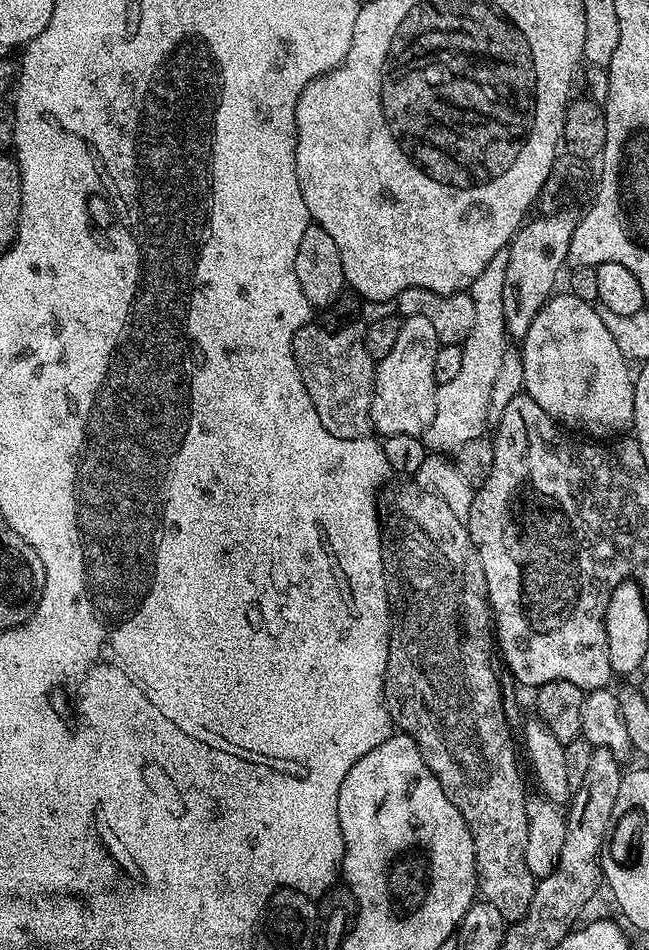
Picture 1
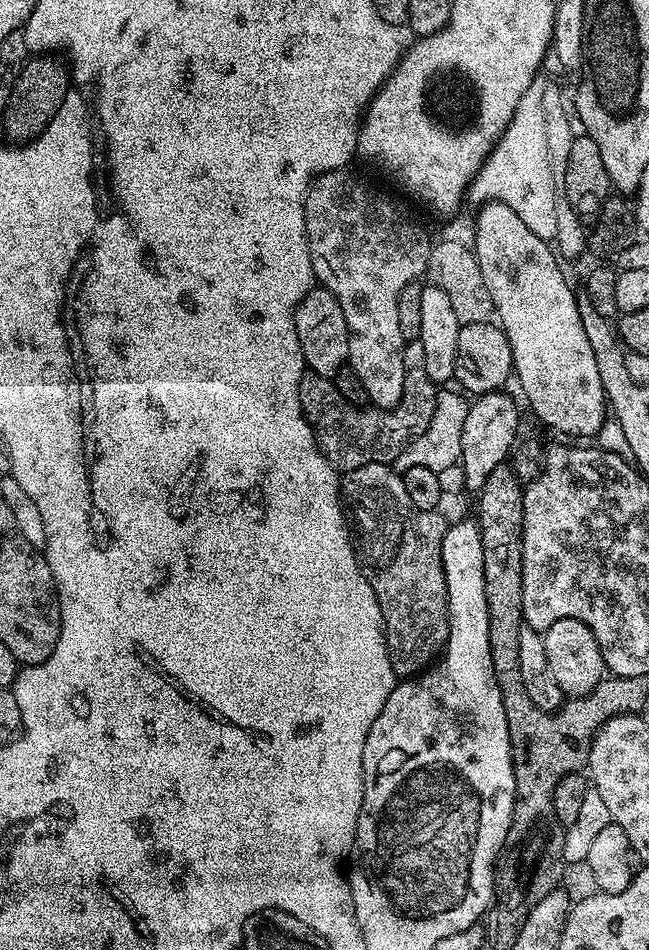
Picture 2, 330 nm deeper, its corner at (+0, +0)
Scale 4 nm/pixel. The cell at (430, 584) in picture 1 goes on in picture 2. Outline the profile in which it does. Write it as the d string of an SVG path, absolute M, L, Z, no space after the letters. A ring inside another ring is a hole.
M367 464L345 471L340 476L340 499L354 533L356 561L360 564L360 572L366 582L370 582L382 610L384 637L392 668L397 677L415 677L429 667L428 652L443 653L444 644L448 640L446 578L440 561L440 543L444 537L445 521L440 521L439 511L427 512L410 502L404 477L392 464Z

